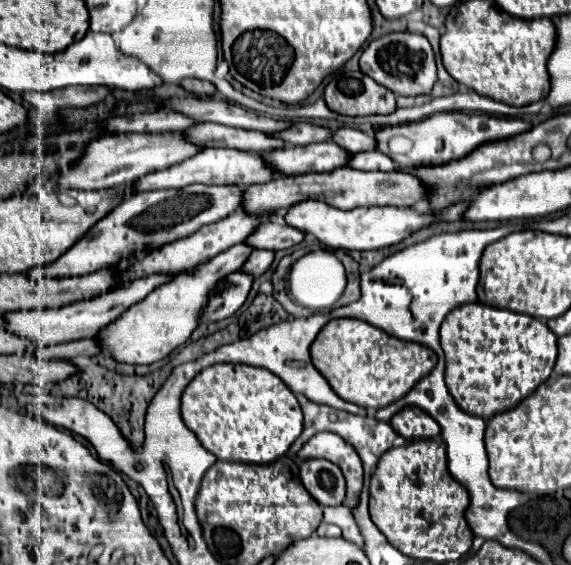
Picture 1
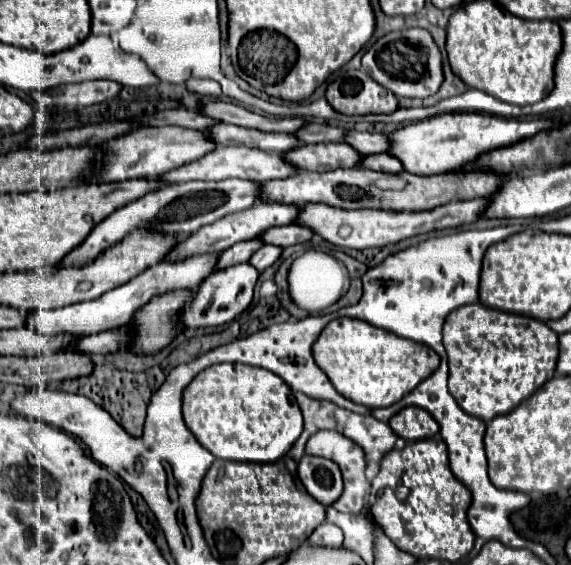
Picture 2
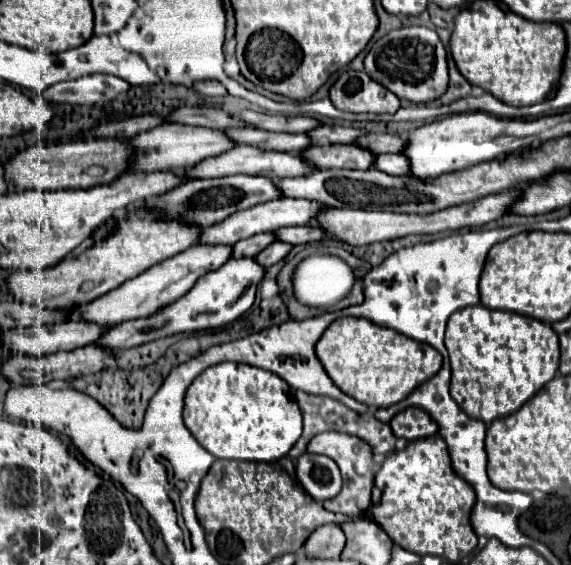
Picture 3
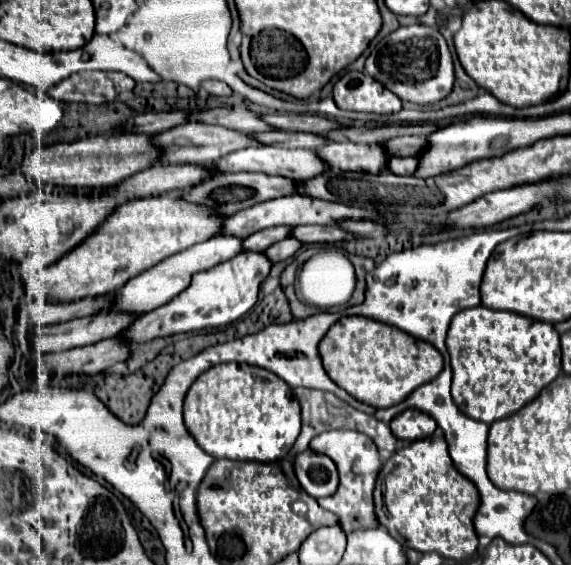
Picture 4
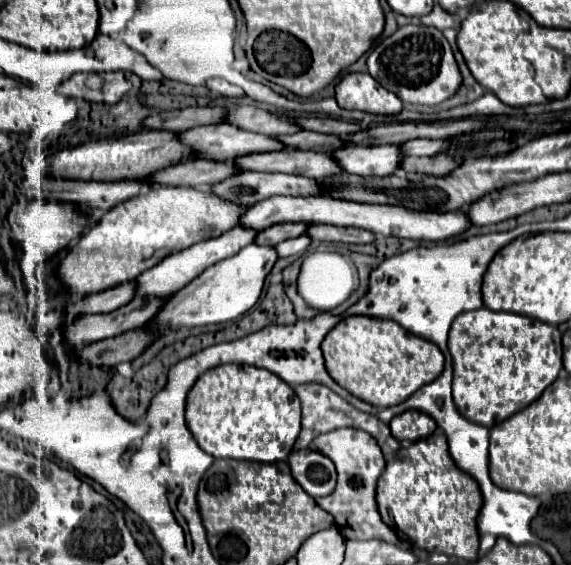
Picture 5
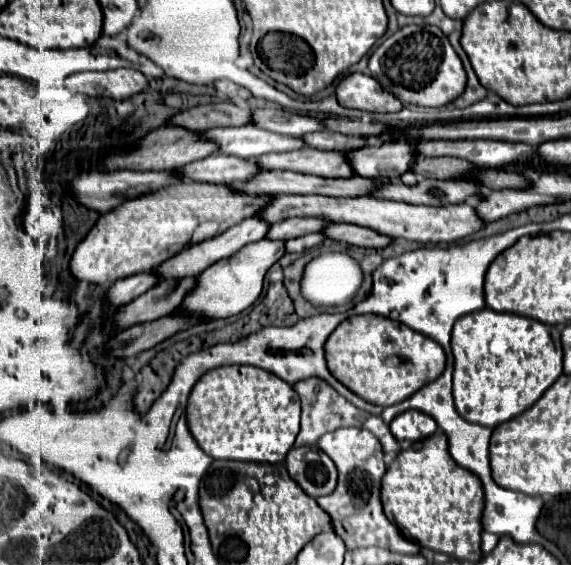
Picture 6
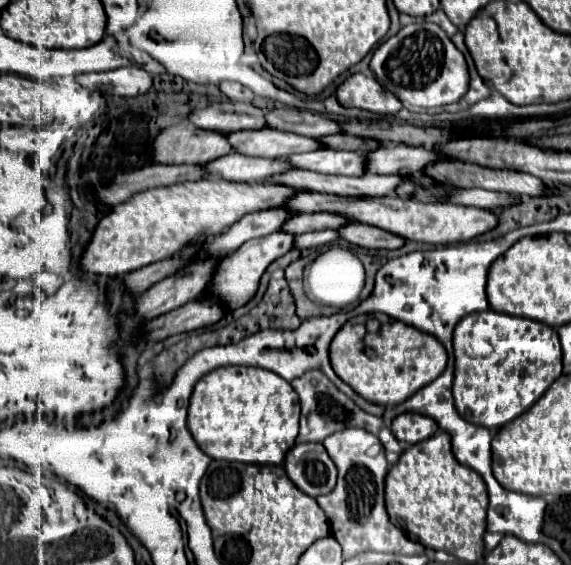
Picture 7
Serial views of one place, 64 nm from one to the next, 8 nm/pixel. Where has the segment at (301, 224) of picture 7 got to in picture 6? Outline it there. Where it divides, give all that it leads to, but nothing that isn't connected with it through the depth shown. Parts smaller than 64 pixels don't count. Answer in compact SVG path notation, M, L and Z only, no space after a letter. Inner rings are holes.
M308 216L308 218L288 218L288 220L272 224L272 228L268 232L268 238L290 240L290 238L298 238L298 236L304 236L304 234L310 234L310 232L322 232L328 224L330 224L328 220L314 218L314 216Z

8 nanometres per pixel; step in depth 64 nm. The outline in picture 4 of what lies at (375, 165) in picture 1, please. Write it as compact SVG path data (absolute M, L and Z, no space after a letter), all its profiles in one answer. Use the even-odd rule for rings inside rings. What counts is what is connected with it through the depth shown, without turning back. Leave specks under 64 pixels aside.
M390 156L388 160L388 170L400 176L412 176L418 168L418 158L398 158L398 156Z

